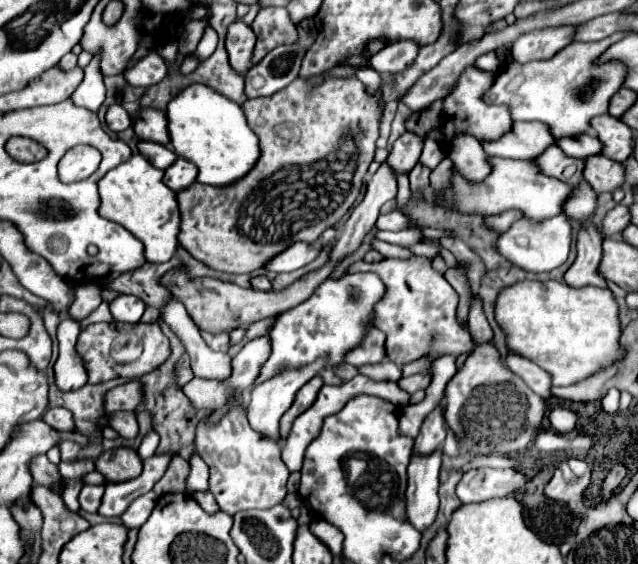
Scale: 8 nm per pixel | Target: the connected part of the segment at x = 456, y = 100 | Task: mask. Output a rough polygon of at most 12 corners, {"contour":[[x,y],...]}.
{"contour":[[476,67],[462,73],[448,97],[408,121],[422,139],[460,131],[476,139],[500,137],[512,127],[504,105],[486,105],[494,83]]}

